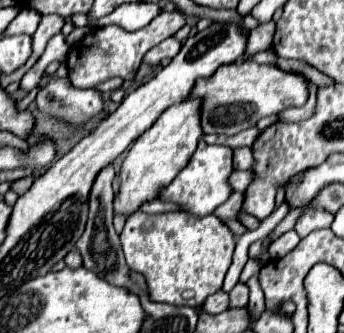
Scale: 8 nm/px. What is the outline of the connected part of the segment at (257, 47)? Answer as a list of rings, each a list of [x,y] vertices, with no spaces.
[[[270,20],[266,24],[260,24],[258,28],[254,28],[250,32],[256,32],[256,40],[248,40],[248,48],[246,48],[246,54],[242,56],[242,60],[252,60],[254,54],[270,48],[272,36],[274,36],[274,22]]]

